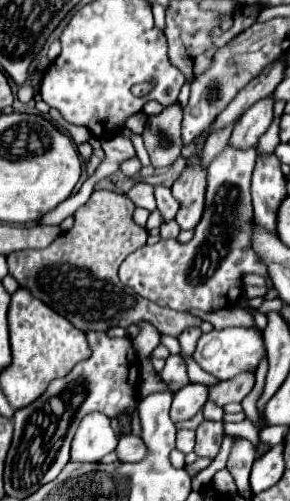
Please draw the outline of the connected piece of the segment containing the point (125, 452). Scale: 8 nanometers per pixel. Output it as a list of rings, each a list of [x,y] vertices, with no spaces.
[[[130,433],[118,439],[116,455],[118,455],[118,461],[140,461],[146,455],[146,449],[142,445],[142,439]]]

